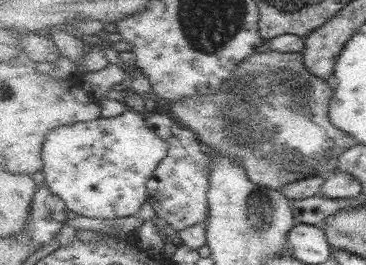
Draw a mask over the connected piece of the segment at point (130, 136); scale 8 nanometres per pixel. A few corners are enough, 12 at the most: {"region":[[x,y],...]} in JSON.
{"region":[[128,108],[56,128],[47,184],[90,218],[138,215],[170,142]]}

